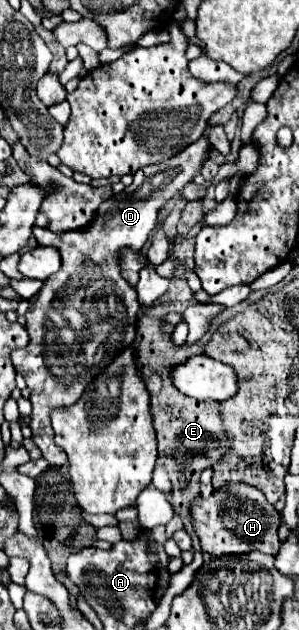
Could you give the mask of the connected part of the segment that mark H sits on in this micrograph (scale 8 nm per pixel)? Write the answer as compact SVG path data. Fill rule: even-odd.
M237 483L217 493L211 493L209 499L197 497L191 513L193 527L201 541L201 547L205 553L213 557L245 555L251 551L275 555L279 551L281 543L277 539L277 529L281 525L281 515L271 503L267 503L265 495L255 487Z

